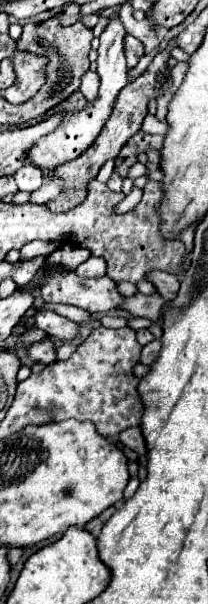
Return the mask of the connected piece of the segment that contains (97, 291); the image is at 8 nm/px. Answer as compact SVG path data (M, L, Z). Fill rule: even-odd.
M60 267L48 269L40 293L46 303L68 303L90 313L118 309L124 299L110 277L80 279L74 271Z

